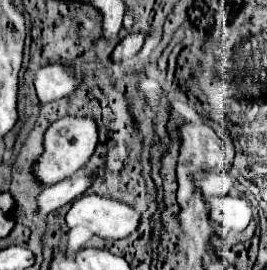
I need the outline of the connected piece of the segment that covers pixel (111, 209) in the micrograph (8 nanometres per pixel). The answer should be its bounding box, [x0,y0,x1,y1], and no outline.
[67,195,141,239]

